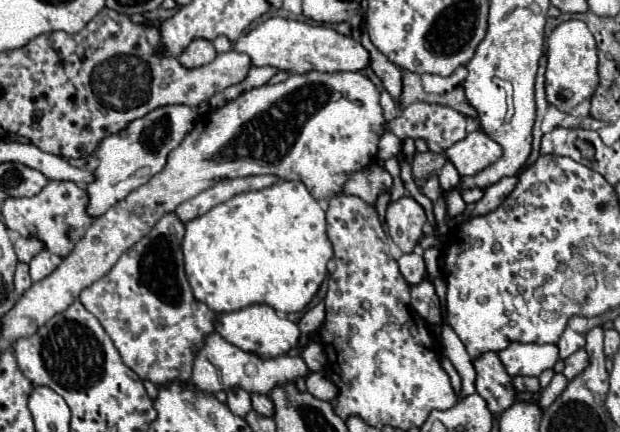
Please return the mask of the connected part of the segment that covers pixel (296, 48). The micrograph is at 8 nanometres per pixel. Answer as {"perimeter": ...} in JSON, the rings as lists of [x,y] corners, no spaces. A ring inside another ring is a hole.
{"perimeter":[[[269,18],[255,26],[249,34],[241,36],[233,48],[251,58],[253,66],[273,66],[291,74],[305,72],[359,72],[371,66],[369,52],[361,46],[359,40],[343,36],[327,26],[305,24],[287,18]]]}

